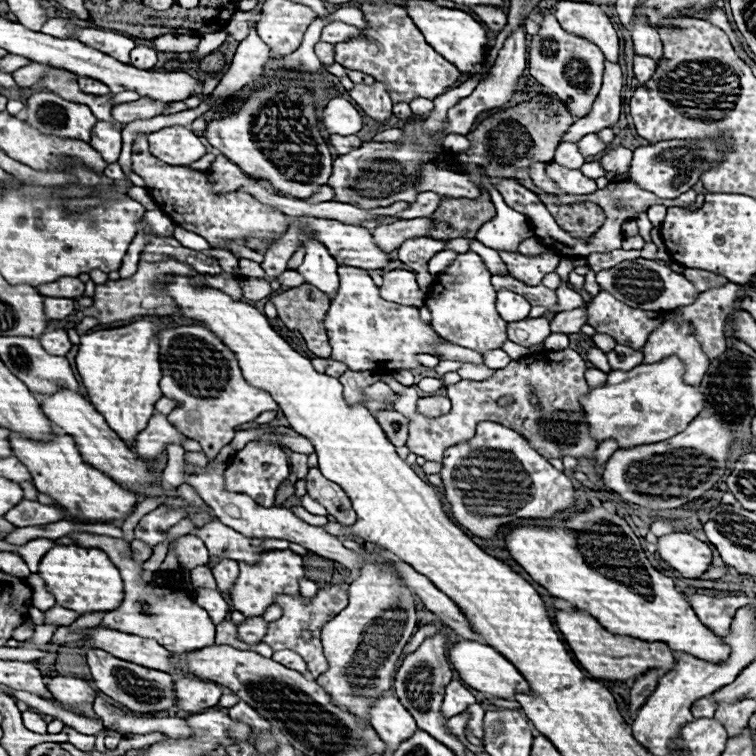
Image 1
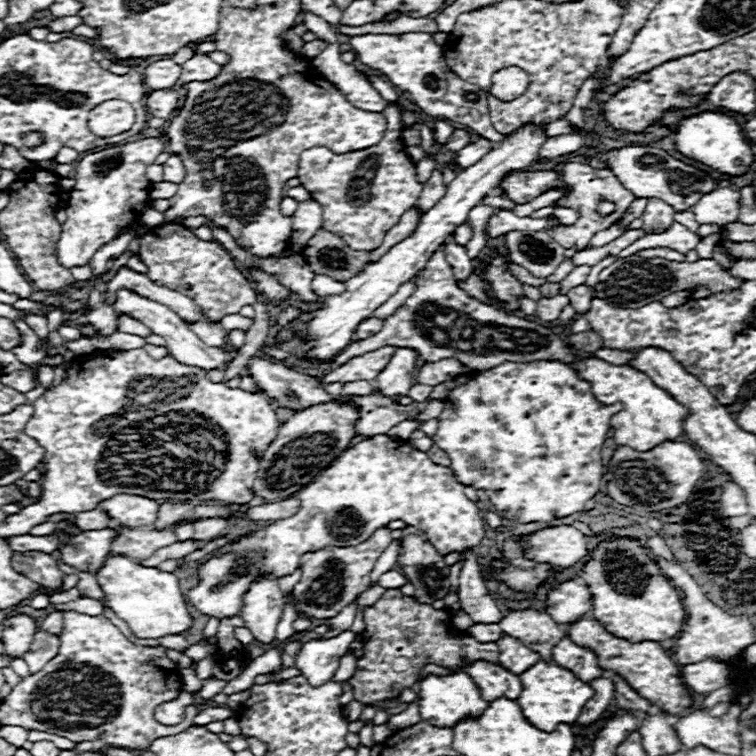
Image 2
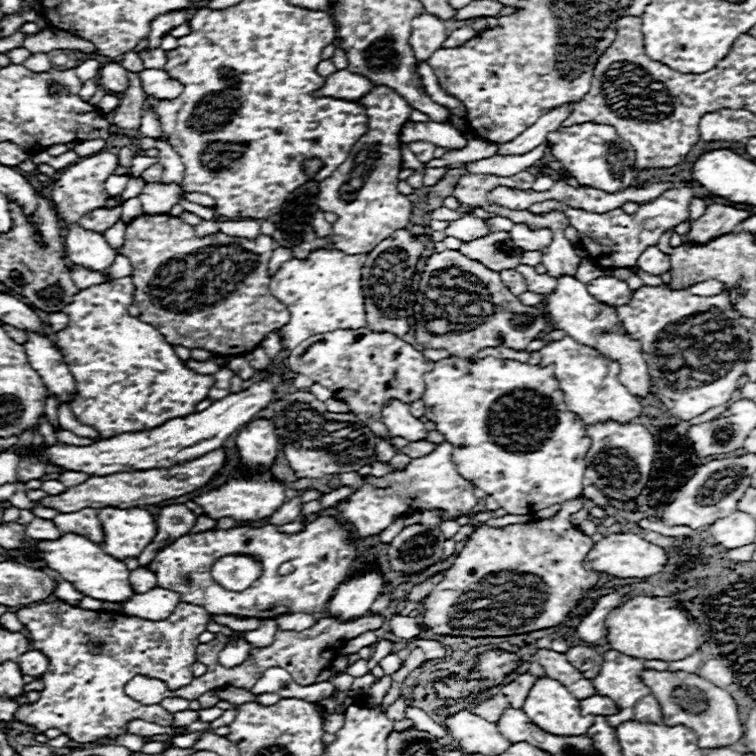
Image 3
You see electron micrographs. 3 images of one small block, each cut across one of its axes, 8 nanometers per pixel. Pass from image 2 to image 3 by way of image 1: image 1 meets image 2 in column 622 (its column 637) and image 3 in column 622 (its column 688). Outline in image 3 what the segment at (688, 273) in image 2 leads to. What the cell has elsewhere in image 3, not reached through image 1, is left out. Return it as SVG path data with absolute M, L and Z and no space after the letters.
M600 276L586 284L588 292L598 298L598 302L604 302L608 306L622 306L632 298L632 292L628 290L626 282L616 280L612 276Z

